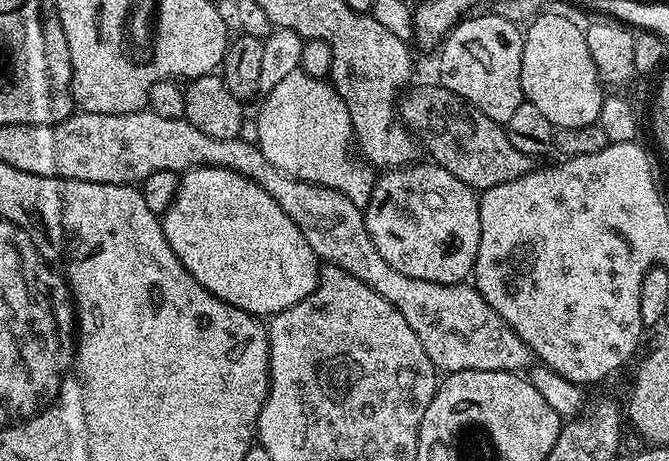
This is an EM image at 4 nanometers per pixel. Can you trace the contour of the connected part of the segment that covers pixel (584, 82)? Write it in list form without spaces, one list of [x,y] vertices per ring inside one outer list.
[[[547,12],[537,15],[524,32],[522,90],[525,101],[538,106],[557,128],[595,124],[600,119],[606,92],[594,66],[594,58],[590,58],[590,49],[586,47],[584,28],[568,16]]]

